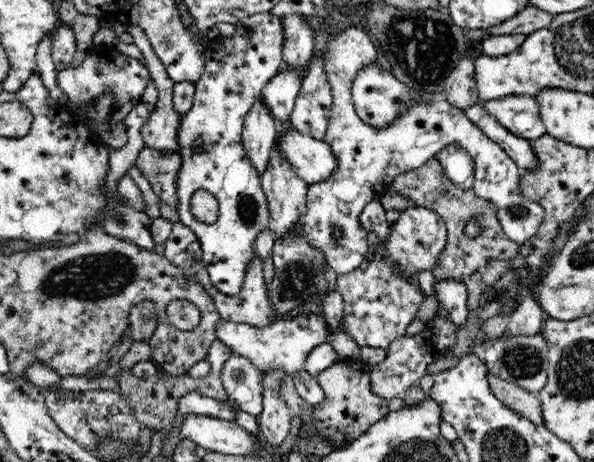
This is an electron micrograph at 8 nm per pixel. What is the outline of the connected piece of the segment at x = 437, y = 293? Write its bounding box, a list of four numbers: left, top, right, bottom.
[433,279,467,327]

